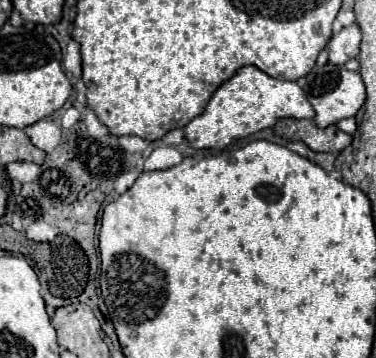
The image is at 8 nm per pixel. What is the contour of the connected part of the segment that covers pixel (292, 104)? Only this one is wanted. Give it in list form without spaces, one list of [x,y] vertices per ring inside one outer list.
[[[243,66],[235,72],[233,78],[223,82],[205,110],[195,116],[185,128],[183,134],[193,148],[211,148],[223,150],[229,144],[259,132],[263,128],[271,128],[279,118],[313,118],[315,112],[305,98],[305,92],[289,80],[277,80],[261,72],[257,66]]]

